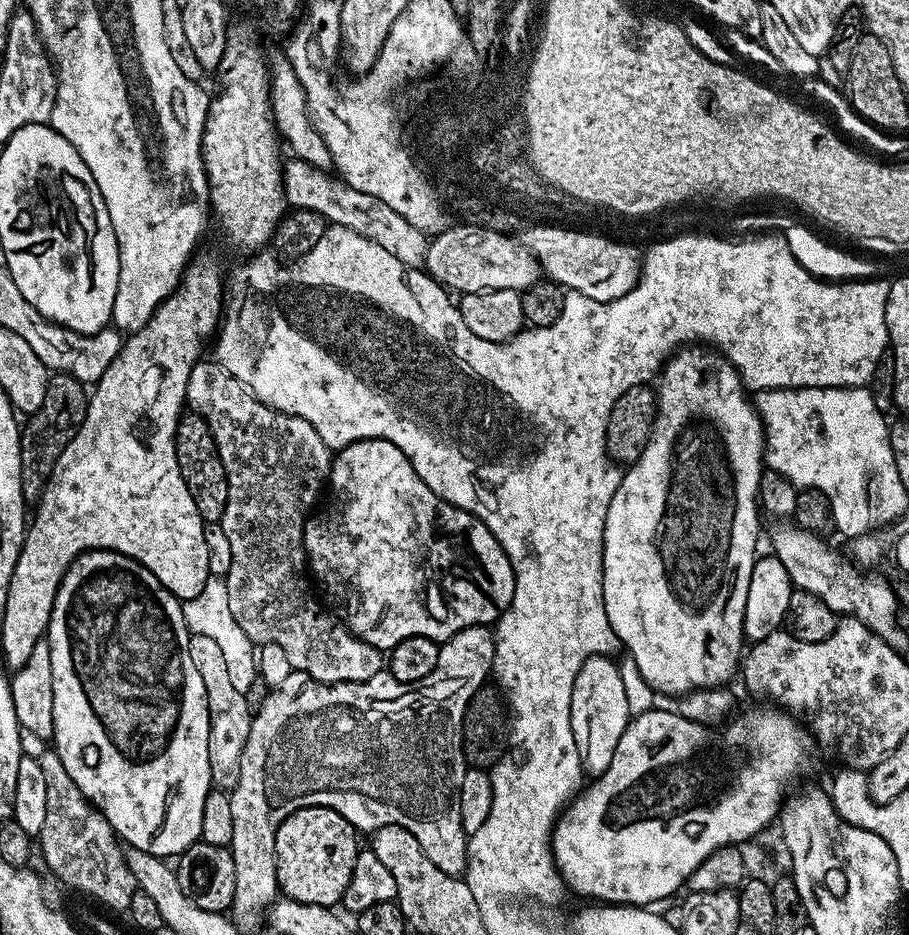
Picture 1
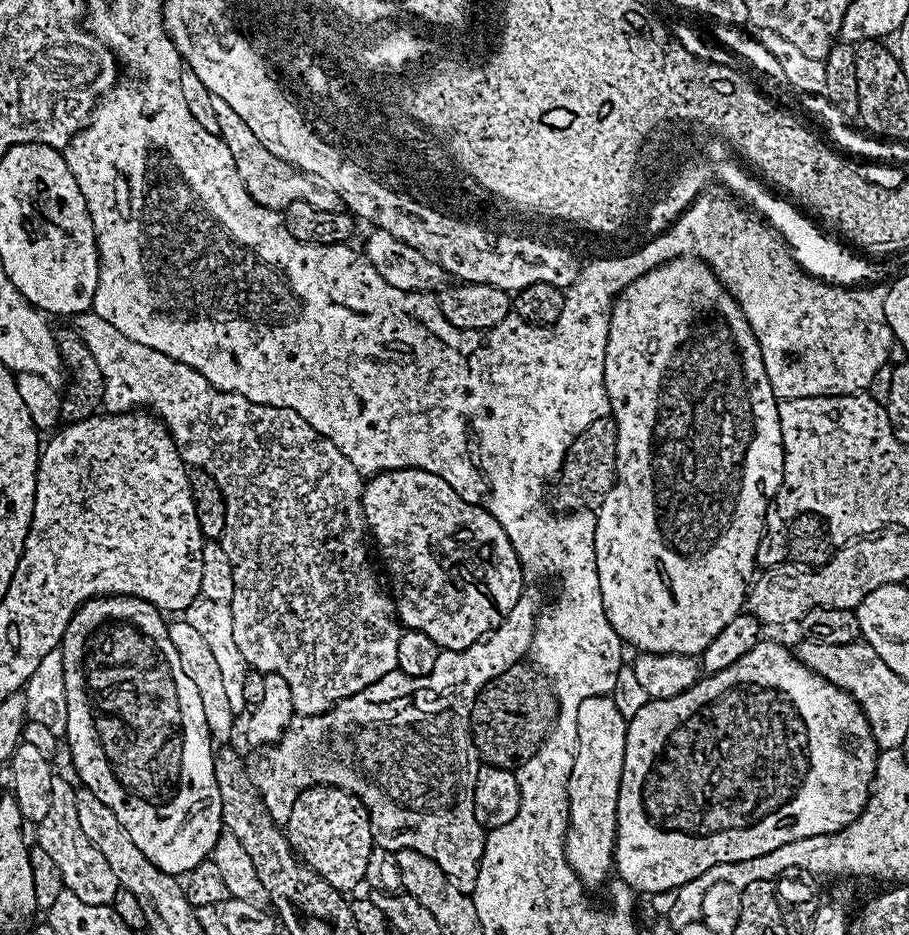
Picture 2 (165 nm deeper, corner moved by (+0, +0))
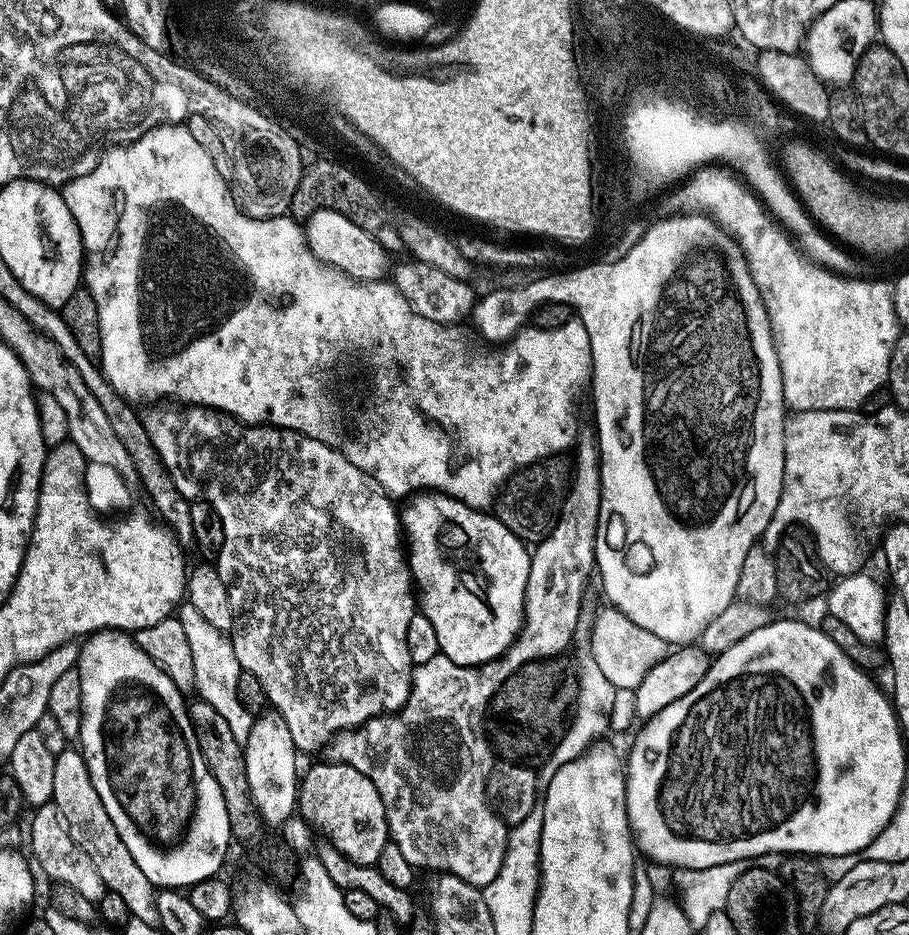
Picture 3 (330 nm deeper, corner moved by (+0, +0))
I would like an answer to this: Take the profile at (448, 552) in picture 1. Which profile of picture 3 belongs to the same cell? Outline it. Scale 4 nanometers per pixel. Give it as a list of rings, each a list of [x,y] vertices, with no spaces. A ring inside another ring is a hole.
[[[420,490],[398,512],[398,524],[408,535],[408,564],[416,579],[418,608],[436,635],[439,651],[455,664],[476,665],[476,536],[510,538],[514,535],[498,518],[447,496],[445,492]]]

